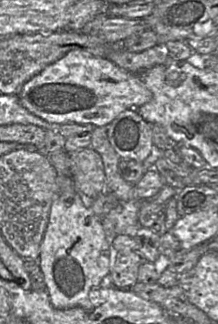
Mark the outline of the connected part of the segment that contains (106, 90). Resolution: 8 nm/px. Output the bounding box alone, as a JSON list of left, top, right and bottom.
[18,50,152,126]

